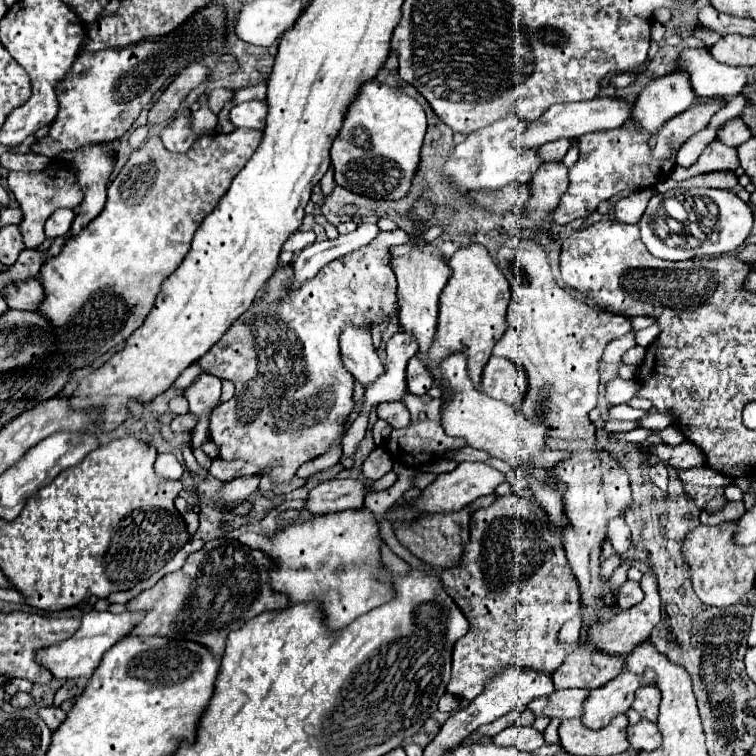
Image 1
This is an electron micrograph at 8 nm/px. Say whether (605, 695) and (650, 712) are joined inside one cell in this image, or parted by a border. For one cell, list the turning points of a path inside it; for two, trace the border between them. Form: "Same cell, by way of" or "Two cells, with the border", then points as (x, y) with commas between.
Two cells, with the border (641, 718), (641, 716), (636, 712), (636, 709), (634, 708), (636, 690), (638, 690), (638, 688), (643, 688), (646, 686), (657, 685)

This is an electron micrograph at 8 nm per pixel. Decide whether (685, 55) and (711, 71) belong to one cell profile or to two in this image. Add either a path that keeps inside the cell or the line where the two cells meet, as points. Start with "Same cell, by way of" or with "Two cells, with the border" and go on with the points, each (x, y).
Same cell, by way of (698, 61)

